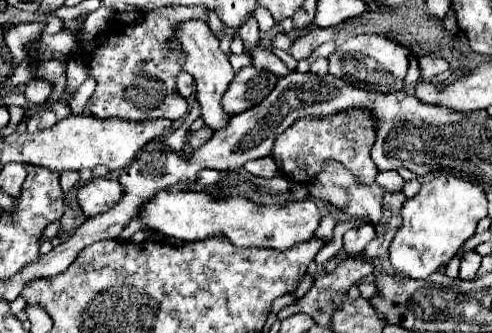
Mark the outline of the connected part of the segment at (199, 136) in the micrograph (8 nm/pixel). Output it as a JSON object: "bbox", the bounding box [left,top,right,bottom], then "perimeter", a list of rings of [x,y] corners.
{"bbox":[189,129,213,149],"perimeter":[[[199,129],[199,131],[195,131],[195,133],[191,133],[191,135],[189,135],[189,145],[191,145],[193,149],[199,149],[201,145],[205,145],[205,143],[207,143],[207,139],[211,139],[211,135],[213,135],[213,131]]]}

